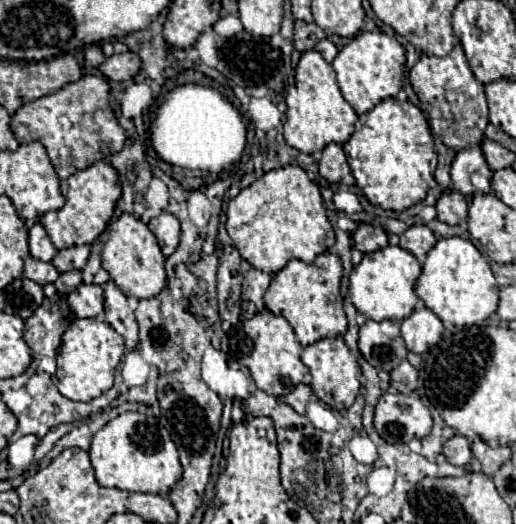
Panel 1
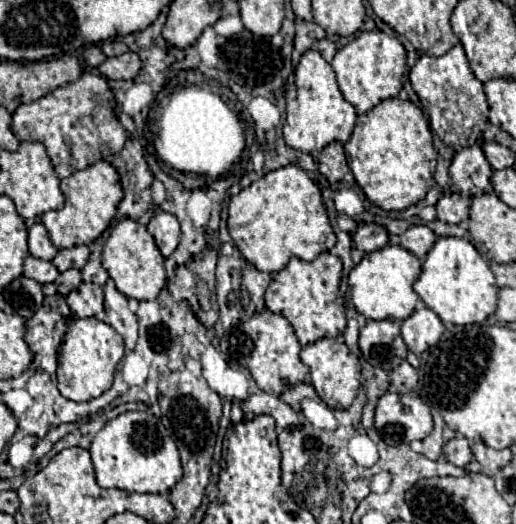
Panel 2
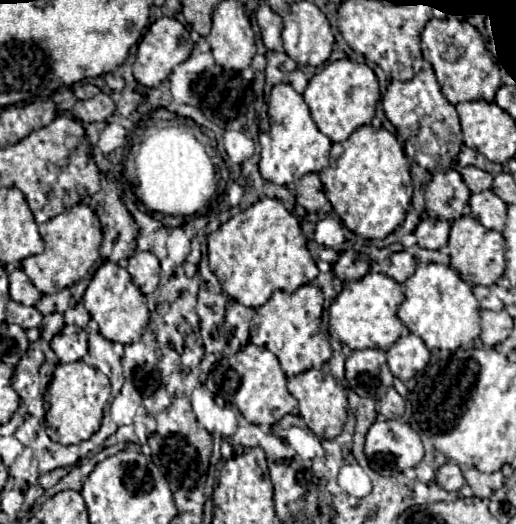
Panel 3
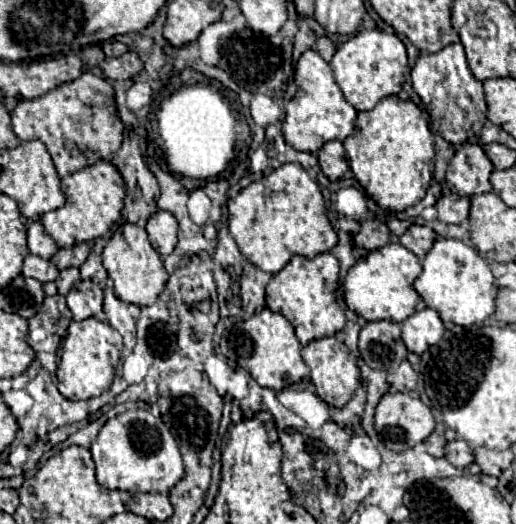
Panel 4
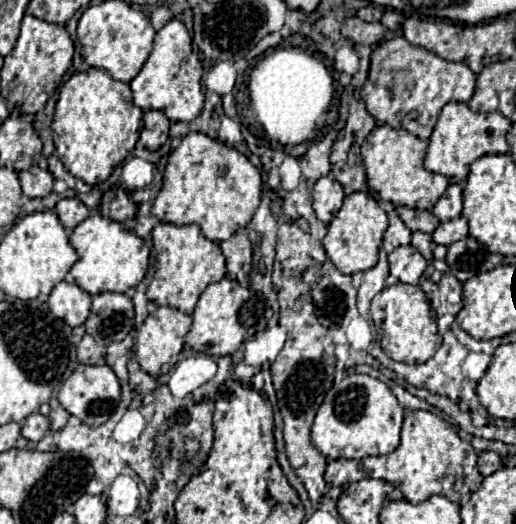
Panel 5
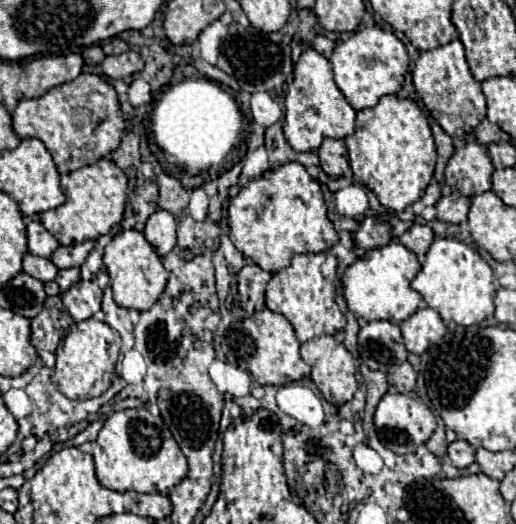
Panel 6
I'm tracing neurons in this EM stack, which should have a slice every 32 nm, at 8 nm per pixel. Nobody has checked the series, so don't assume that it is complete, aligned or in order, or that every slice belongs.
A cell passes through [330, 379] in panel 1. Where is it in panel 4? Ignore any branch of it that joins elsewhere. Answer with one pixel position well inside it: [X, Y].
[336, 373]

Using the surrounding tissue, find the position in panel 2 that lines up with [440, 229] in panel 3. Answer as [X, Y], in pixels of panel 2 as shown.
[461, 204]

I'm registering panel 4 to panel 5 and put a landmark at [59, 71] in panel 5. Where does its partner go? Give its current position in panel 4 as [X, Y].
[426, 98]

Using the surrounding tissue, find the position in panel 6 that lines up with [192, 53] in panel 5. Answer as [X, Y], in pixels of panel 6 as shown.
[293, 83]

